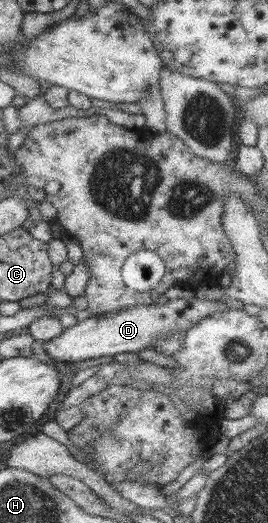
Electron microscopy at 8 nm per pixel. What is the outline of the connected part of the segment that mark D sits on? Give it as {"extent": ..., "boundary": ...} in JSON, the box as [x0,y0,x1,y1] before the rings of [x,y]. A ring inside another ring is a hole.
{"extent":[42,296,228,364],"boundary":[[[194,296],[188,299],[160,300],[148,306],[136,303],[122,310],[94,315],[78,321],[73,326],[62,328],[54,338],[42,343],[42,350],[51,360],[65,364],[86,360],[86,358],[112,357],[120,352],[138,353],[141,349],[147,348],[150,341],[158,337],[165,337],[170,331],[183,330],[186,332],[200,318],[212,313],[227,311],[228,309],[219,301],[222,299],[206,301],[206,299],[197,299]]]}

